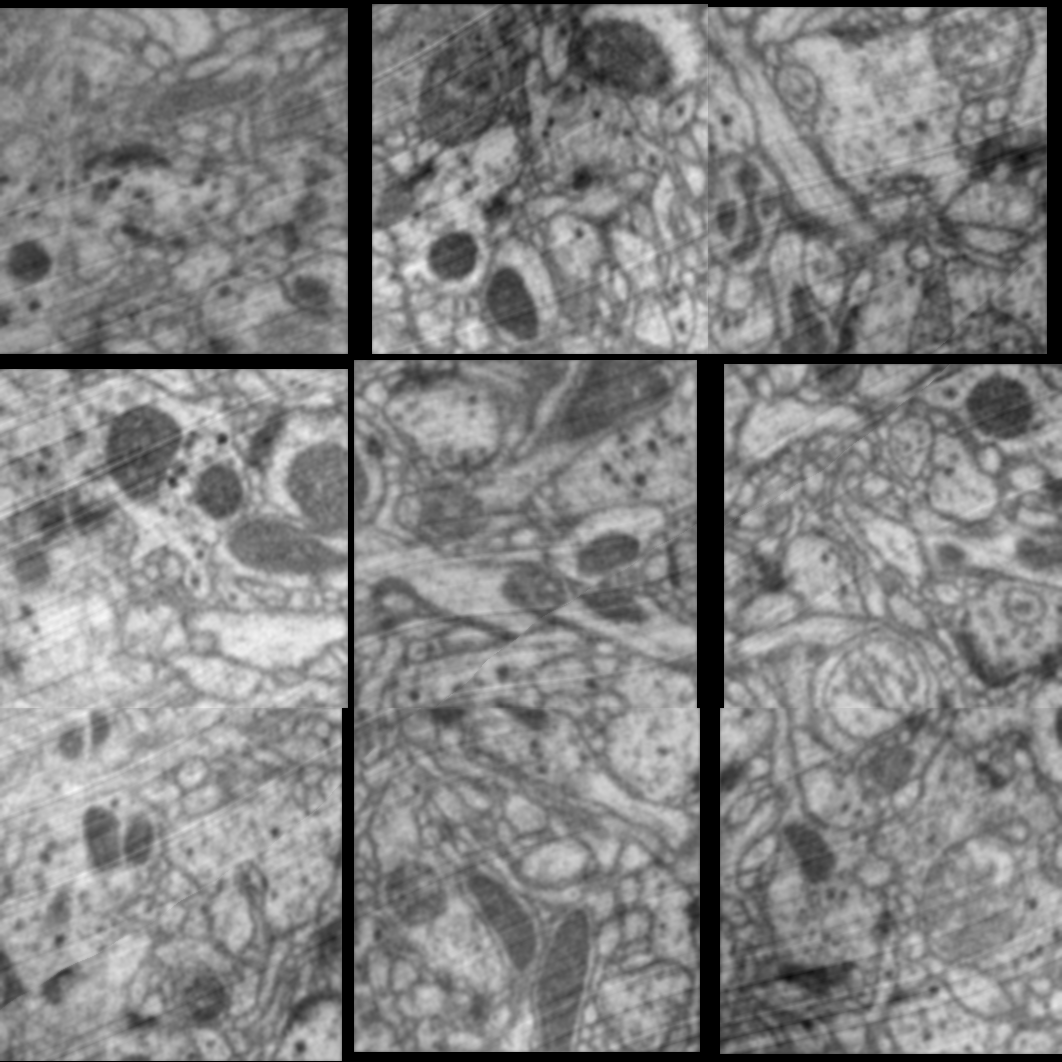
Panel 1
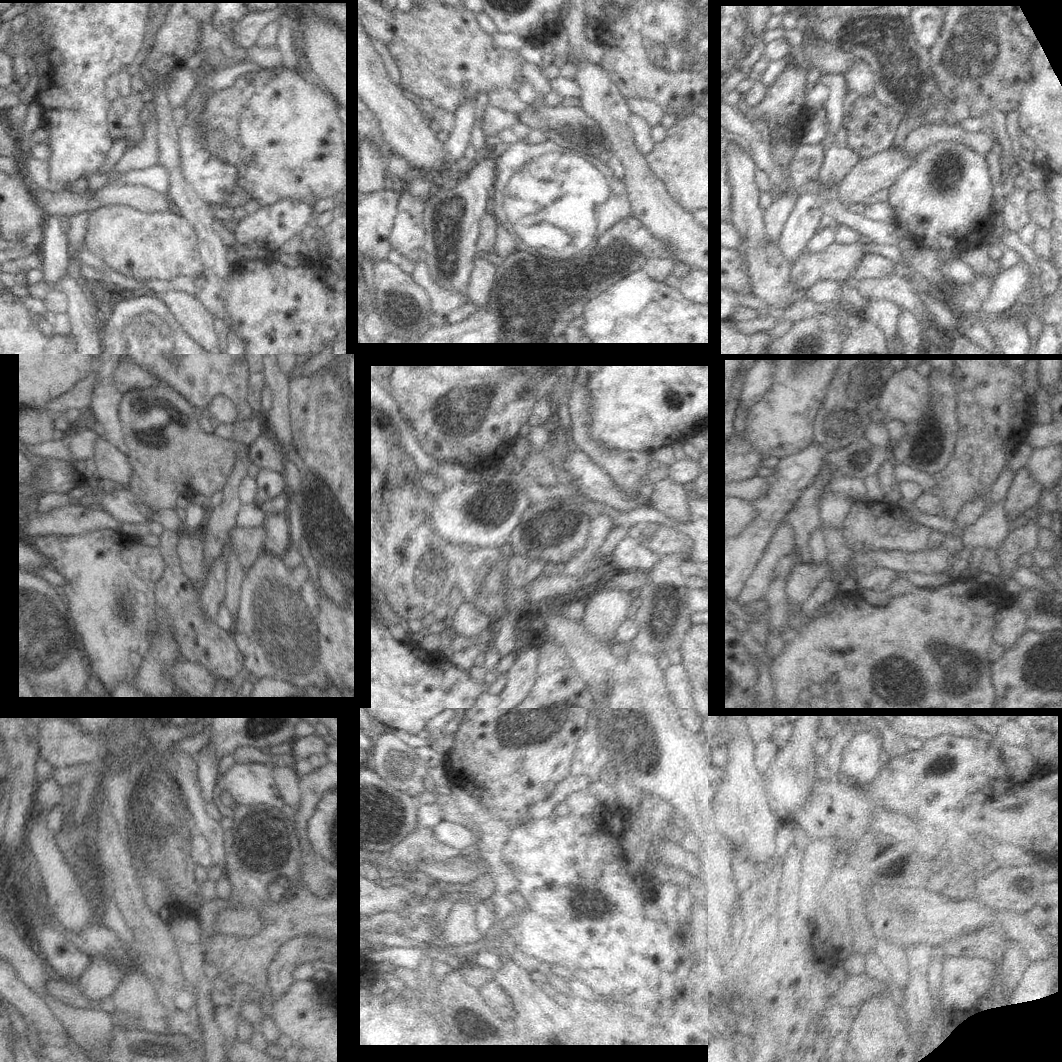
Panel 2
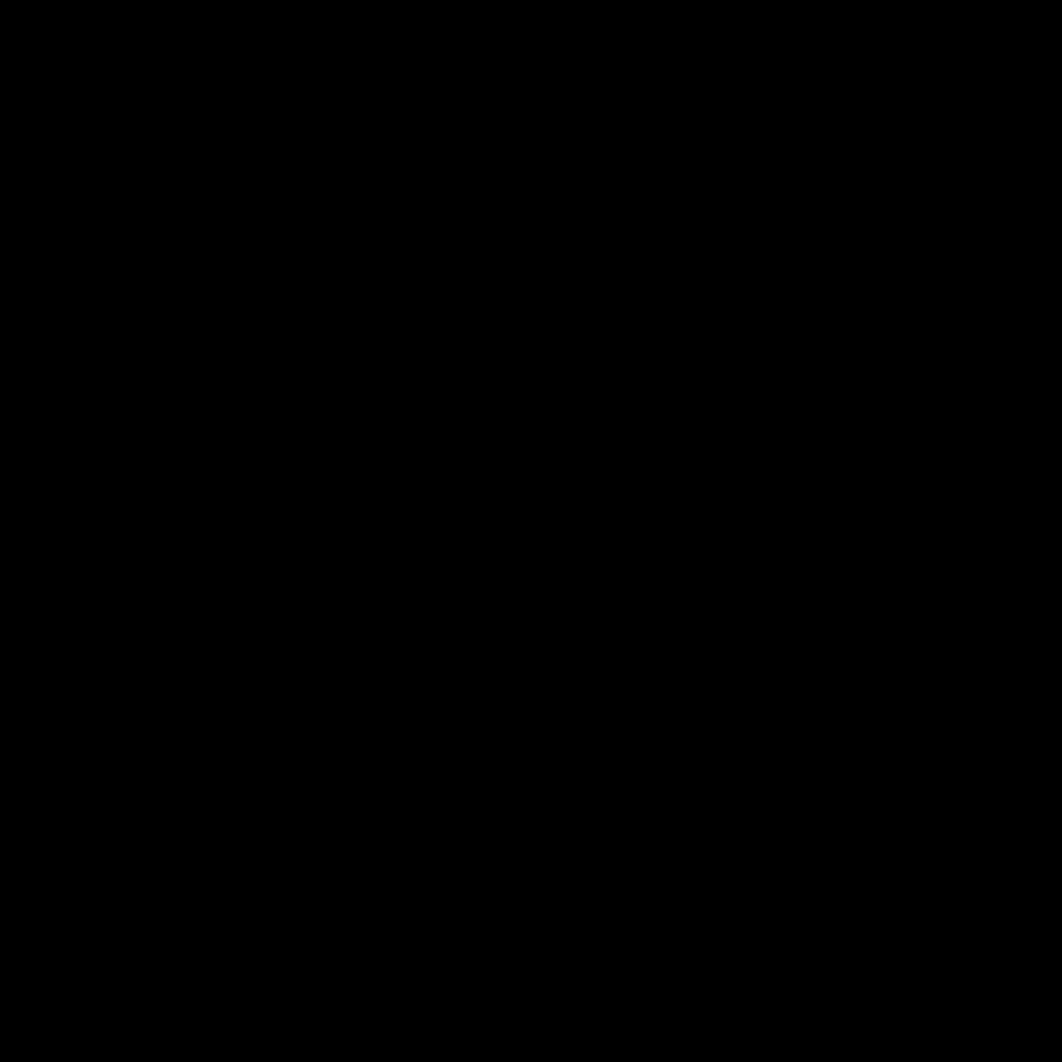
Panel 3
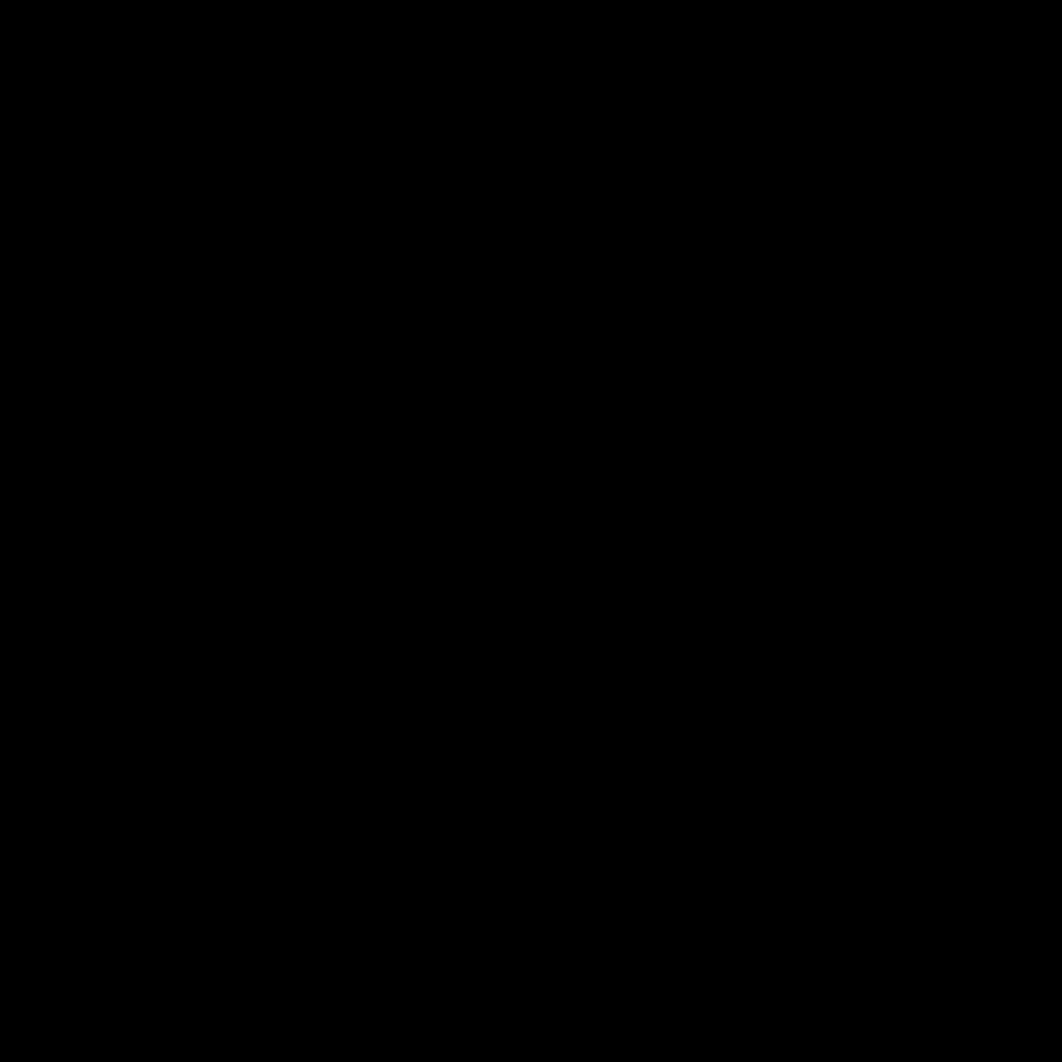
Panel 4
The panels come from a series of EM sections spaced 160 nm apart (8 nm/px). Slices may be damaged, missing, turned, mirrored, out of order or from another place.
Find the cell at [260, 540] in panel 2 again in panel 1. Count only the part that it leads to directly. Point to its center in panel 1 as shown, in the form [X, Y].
[653, 327]

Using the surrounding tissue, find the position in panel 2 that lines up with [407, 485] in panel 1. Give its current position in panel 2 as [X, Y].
[513, 681]

